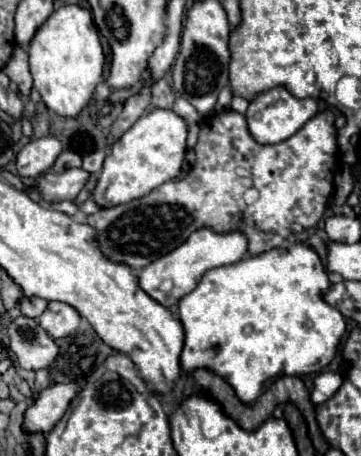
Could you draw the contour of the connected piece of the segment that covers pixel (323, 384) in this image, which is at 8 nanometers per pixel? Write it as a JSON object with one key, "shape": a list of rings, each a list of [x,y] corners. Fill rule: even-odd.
{"shape":[[[336,371],[320,373],[314,379],[314,389],[310,393],[312,403],[324,403],[324,401],[328,401],[338,391],[340,383],[342,383],[342,375],[340,373],[336,373]]]}

